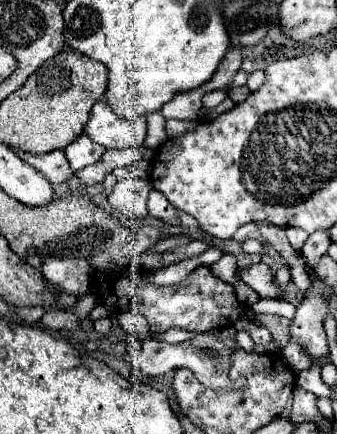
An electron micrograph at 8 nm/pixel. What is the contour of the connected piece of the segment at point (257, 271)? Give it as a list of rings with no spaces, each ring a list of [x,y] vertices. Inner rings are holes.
[[[267,263],[249,265],[239,273],[239,277],[261,297],[275,297],[275,287],[269,287],[269,283],[273,285],[273,269]]]

